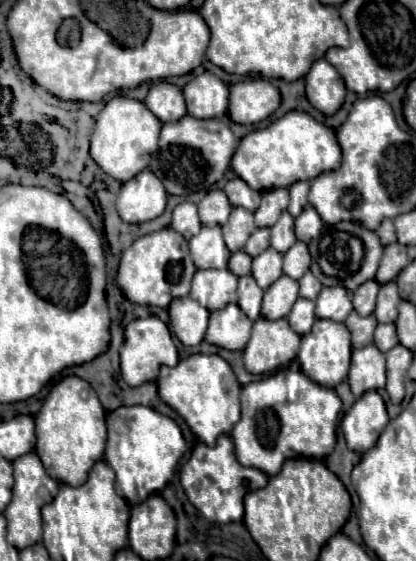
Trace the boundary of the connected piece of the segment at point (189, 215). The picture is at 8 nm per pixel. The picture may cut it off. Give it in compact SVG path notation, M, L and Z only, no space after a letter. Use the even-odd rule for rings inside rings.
M182 202L174 208L172 212L172 224L170 228L174 228L176 232L180 232L182 236L186 236L186 240L190 240L192 236L196 236L202 228L200 220L198 220L198 210L196 204L192 202Z

